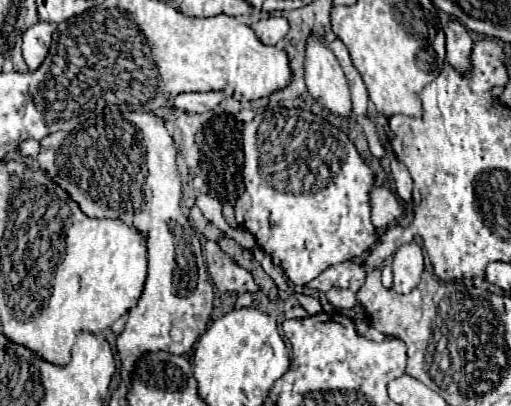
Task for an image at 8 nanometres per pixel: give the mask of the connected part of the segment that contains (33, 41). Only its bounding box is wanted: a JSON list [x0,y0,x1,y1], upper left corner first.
[22,22,56,72]

